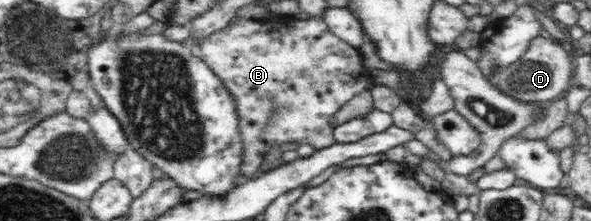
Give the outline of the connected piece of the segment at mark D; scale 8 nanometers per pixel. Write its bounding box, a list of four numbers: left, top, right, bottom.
[497,37,574,103]

